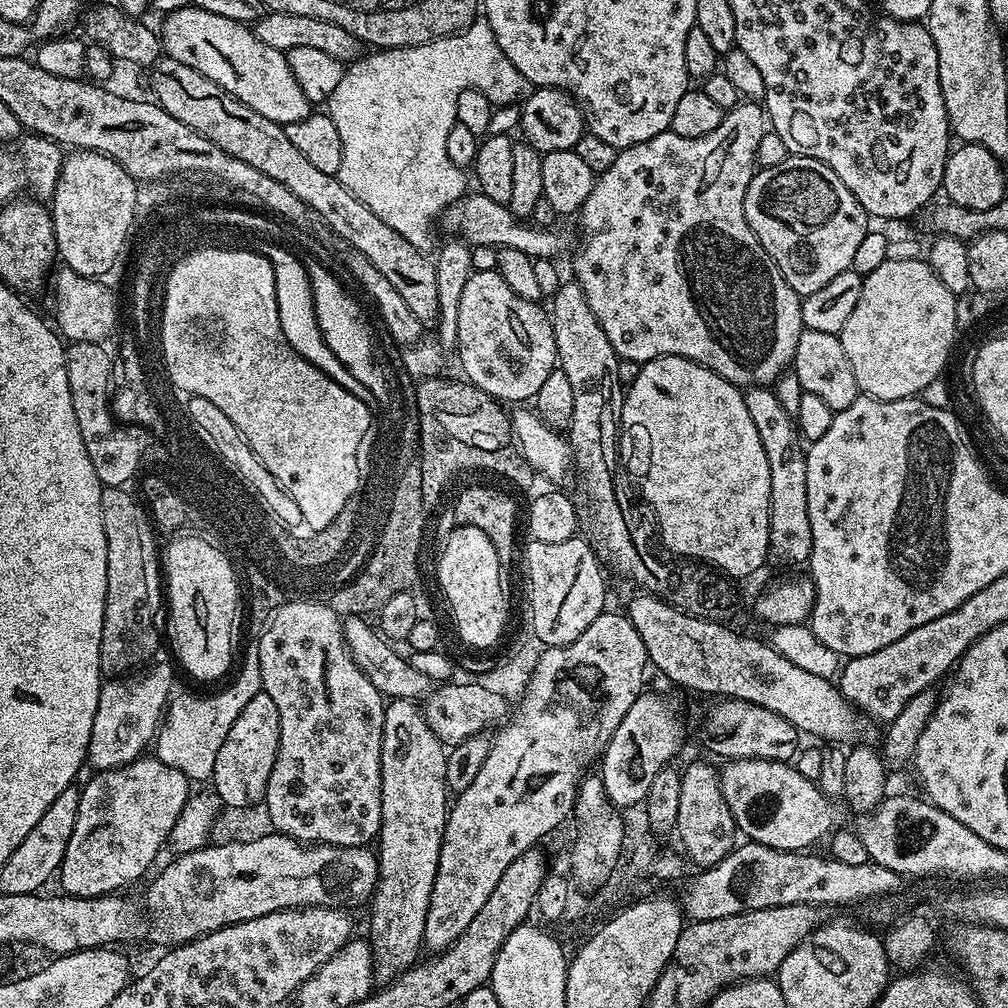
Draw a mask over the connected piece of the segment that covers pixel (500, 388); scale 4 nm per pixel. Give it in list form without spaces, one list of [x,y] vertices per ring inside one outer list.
[[[473,272],[470,282],[462,290],[462,303],[458,305],[458,338],[455,355],[460,355],[460,368],[467,383],[484,391],[499,402],[506,400],[531,401],[542,390],[546,378],[557,371],[556,343],[549,313],[532,300],[523,300],[506,286],[499,272]]]

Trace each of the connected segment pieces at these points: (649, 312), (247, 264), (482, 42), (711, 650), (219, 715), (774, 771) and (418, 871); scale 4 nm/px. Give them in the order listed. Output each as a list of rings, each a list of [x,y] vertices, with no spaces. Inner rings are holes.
[[[741,102],[735,108],[730,108],[725,111],[724,117],[720,120],[718,126],[714,126],[714,130],[710,130],[710,134],[706,134],[702,138],[682,138],[678,134],[674,134],[671,130],[658,134],[654,138],[650,138],[641,144],[635,144],[629,148],[619,149],[615,153],[616,156],[612,160],[612,165],[603,173],[597,175],[594,186],[590,190],[590,198],[586,198],[586,202],[581,206],[578,213],[580,219],[580,228],[584,231],[584,241],[575,249],[576,257],[572,260],[572,272],[574,275],[574,283],[582,290],[582,294],[586,294],[586,302],[590,302],[590,310],[594,310],[594,318],[598,318],[598,326],[602,326],[602,330],[606,334],[606,338],[610,338],[610,346],[614,346],[617,357],[621,361],[629,360],[633,366],[649,364],[651,360],[657,360],[660,356],[685,356],[688,360],[694,360],[697,364],[701,364],[703,368],[708,368],[714,374],[718,374],[722,378],[726,378],[729,382],[739,386],[741,389],[747,390],[750,388],[762,388],[765,386],[775,385],[775,380],[785,371],[789,371],[792,359],[794,358],[794,350],[798,346],[798,338],[800,333],[804,331],[805,326],[802,322],[802,314],[800,313],[801,297],[797,296],[790,285],[786,282],[786,278],[782,278],[782,274],[776,269],[776,263],[772,261],[766,254],[766,250],[758,242],[758,238],[754,234],[754,230],[750,230],[750,222],[746,222],[746,210],[744,203],[746,202],[746,190],[750,186],[752,177],[757,171],[756,155],[758,154],[758,142],[762,142],[762,134],[766,130],[766,113],[759,103],[756,102]]]
[[[199,247],[182,255],[179,262],[173,265],[163,281],[163,284],[165,283],[164,309],[160,312],[161,318],[164,319],[161,320],[162,326],[166,330],[168,355],[165,357],[181,387],[185,390],[201,392],[203,399],[214,402],[214,406],[218,406],[218,410],[222,410],[222,414],[226,414],[226,418],[234,422],[234,426],[240,431],[240,436],[247,442],[248,449],[256,455],[258,463],[276,480],[281,490],[296,503],[297,509],[301,511],[303,523],[307,526],[309,524],[313,533],[320,532],[326,526],[330,526],[334,518],[338,518],[342,506],[346,506],[350,494],[354,494],[358,486],[360,443],[362,434],[366,434],[366,430],[373,422],[374,413],[371,412],[373,409],[369,405],[363,404],[361,400],[354,398],[354,394],[338,386],[338,382],[322,374],[322,370],[310,366],[310,362],[306,362],[306,358],[302,358],[302,354],[295,352],[290,342],[286,342],[286,334],[282,334],[282,322],[278,318],[278,302],[274,294],[276,271],[272,268],[272,263],[268,261],[267,255],[260,253],[259,256],[256,252],[258,251],[241,247]]]
[[[483,18],[473,20],[459,32],[425,44],[381,48],[369,53],[345,67],[342,82],[338,82],[326,102],[326,115],[338,126],[338,138],[342,138],[342,166],[338,175],[342,186],[382,218],[390,230],[398,230],[410,246],[428,250],[432,244],[432,227],[435,224],[437,227],[445,210],[465,195],[467,188],[464,187],[470,184],[465,169],[450,162],[450,154],[446,154],[446,137],[457,123],[458,94],[473,88],[482,90],[493,106],[516,106],[528,95],[530,85],[526,77],[514,70],[514,62],[502,54],[494,30],[490,30]]]
[[[655,594],[636,595],[640,596],[634,597],[626,609],[628,621],[632,623],[634,630],[638,630],[642,646],[646,646],[649,665],[653,669],[657,668],[666,679],[673,680],[678,687],[689,688],[692,692],[705,692],[711,698],[754,702],[754,706],[762,706],[766,710],[774,710],[774,714],[782,714],[786,722],[795,726],[797,733],[809,732],[810,735],[828,740],[824,742],[831,742],[836,746],[852,746],[865,739],[864,735],[870,727],[868,717],[844,701],[839,687],[831,679],[802,670],[777,652],[771,643],[763,644],[752,636],[739,636],[734,629],[727,628],[716,620],[703,620],[700,617],[703,615],[693,614],[683,607],[675,608],[674,605],[667,604],[667,599]]]
[[[258,643],[249,644],[249,648],[244,652],[244,661],[240,664],[240,673],[234,676],[231,677],[232,684],[225,683],[223,685],[225,688],[221,692],[216,692],[205,700],[196,700],[181,710],[180,717],[176,720],[176,736],[167,736],[164,730],[158,731],[155,735],[156,759],[181,772],[190,782],[211,781],[214,762],[218,759],[218,749],[222,747],[222,742],[226,742],[226,734],[230,734],[230,726],[234,726],[234,721],[238,719],[238,714],[242,714],[246,702],[250,702],[254,694],[262,691],[262,670],[258,666]]]
[[[730,760],[719,769],[722,798],[730,806],[737,829],[753,844],[770,846],[779,852],[803,852],[823,841],[837,827],[836,808],[821,792],[817,781],[802,778],[791,763],[782,760]]]
[[[394,700],[387,701],[384,710],[384,729],[382,730],[382,750],[380,751],[380,777],[382,778],[382,806],[381,806],[381,826],[378,835],[378,859],[380,862],[380,880],[374,885],[370,909],[372,908],[372,917],[368,920],[368,928],[372,931],[370,935],[370,947],[372,950],[372,959],[374,961],[374,980],[377,985],[383,986],[392,983],[396,977],[401,976],[406,969],[411,968],[413,964],[421,959],[420,952],[424,948],[424,927],[426,926],[426,914],[428,913],[428,903],[430,894],[434,890],[434,878],[438,874],[438,858],[442,850],[444,841],[444,827],[448,821],[448,809],[450,807],[450,793],[448,783],[446,782],[446,762],[448,761],[448,752],[445,745],[441,744],[439,738],[430,730],[426,722],[423,711],[413,701]]]

